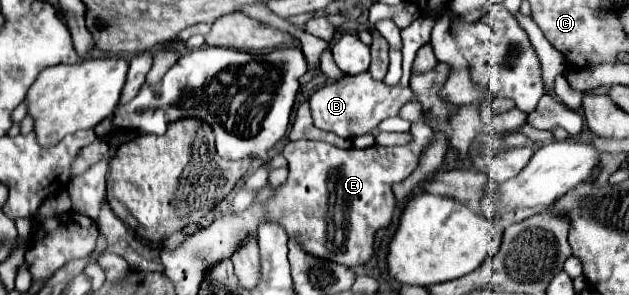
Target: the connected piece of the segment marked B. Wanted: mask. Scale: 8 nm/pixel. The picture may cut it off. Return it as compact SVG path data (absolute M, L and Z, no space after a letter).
M368 72L356 74L356 76L344 76L338 82L326 84L324 88L316 90L308 104L312 110L314 126L320 130L330 130L342 138L356 138L362 134L370 134L376 124L390 116L398 116L402 104L416 100L410 88L402 86L386 86L384 82L374 80Z

